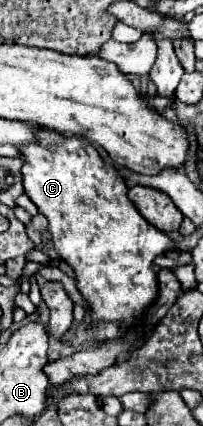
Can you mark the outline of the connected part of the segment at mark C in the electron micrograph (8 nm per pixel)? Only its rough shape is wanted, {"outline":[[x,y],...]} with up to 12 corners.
{"outline":[[36,130],[24,194],[96,320],[156,300],[172,240],[94,144]]}

